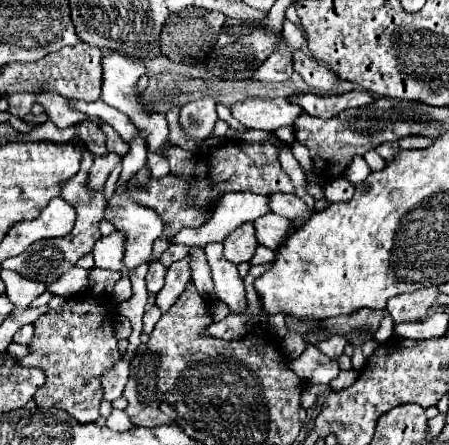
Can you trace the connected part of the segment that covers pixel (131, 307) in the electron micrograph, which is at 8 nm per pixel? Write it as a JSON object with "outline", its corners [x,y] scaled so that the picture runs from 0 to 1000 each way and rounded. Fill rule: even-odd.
{"outline":[[[316,593],[287,613],[294,638],[296,663],[290,674],[274,679],[265,688],[265,706],[276,708],[294,730],[294,748],[285,760],[287,775],[274,804],[290,811],[314,773],[312,753],[316,751],[318,708],[330,672],[330,654],[323,638],[323,620],[330,596]]]}

